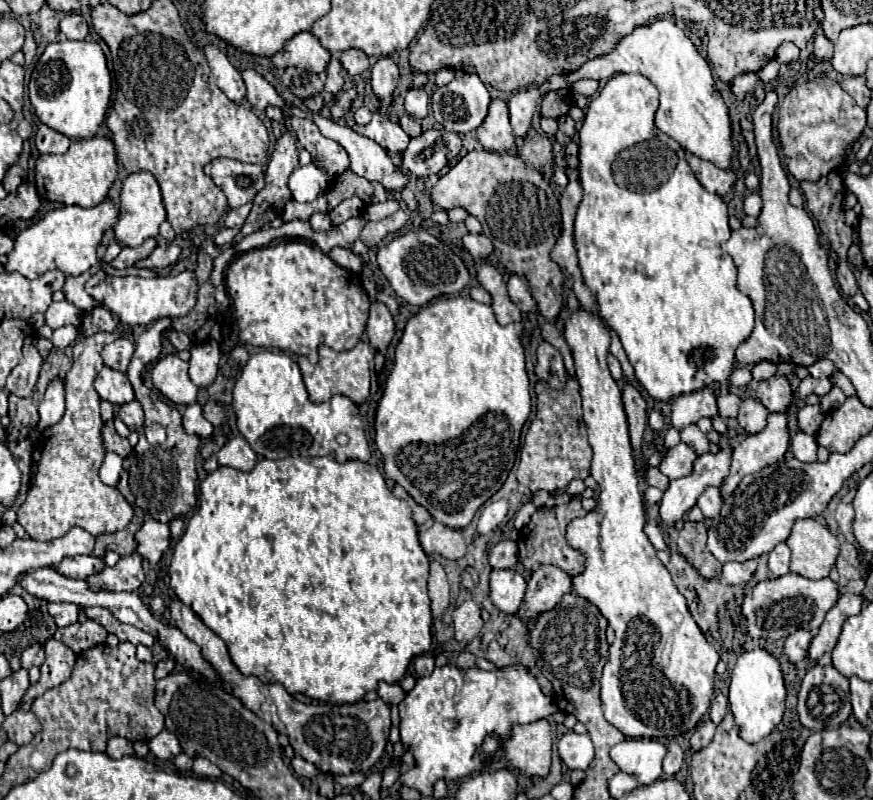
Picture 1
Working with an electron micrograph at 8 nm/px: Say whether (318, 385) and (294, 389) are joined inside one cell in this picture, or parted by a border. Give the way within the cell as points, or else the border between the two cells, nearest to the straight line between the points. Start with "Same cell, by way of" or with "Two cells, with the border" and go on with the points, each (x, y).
Two cells, with the border (296, 358), (306, 390), (312, 402), (327, 402), (332, 396), (341, 394), (346, 396), (346, 398), (350, 398), (357, 405)

